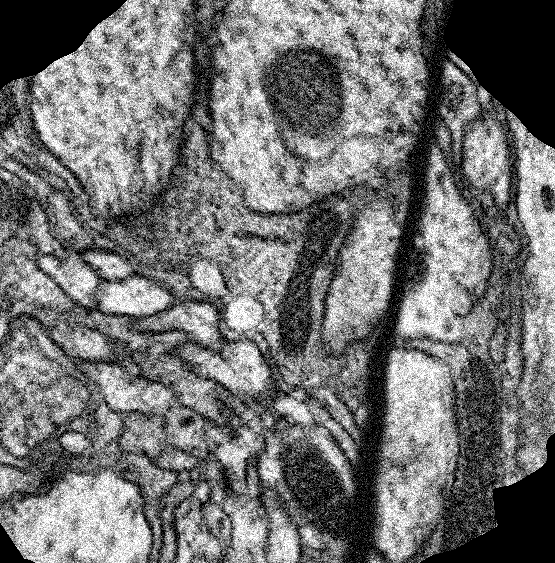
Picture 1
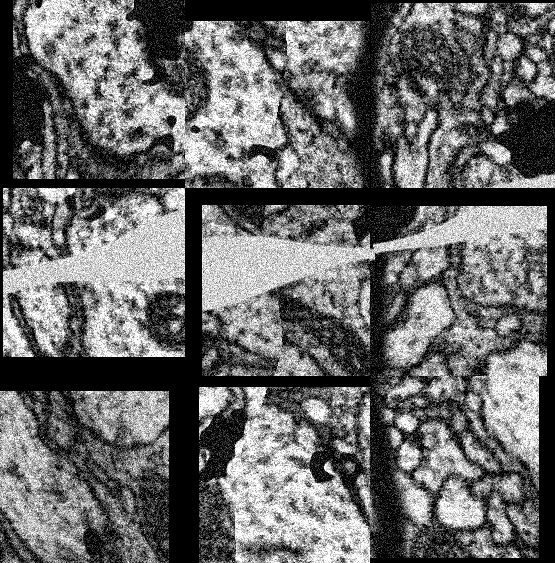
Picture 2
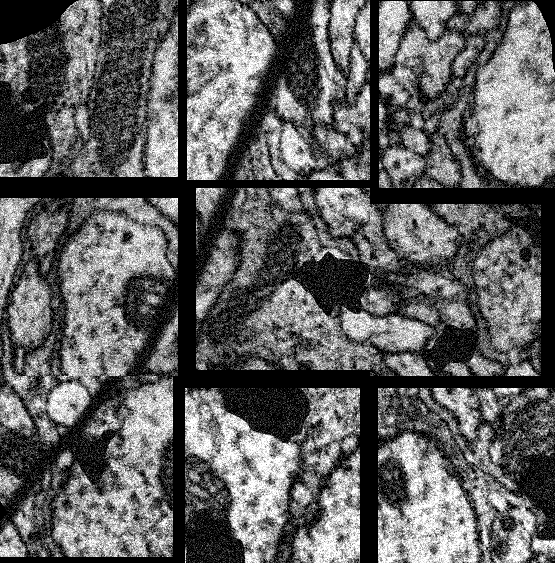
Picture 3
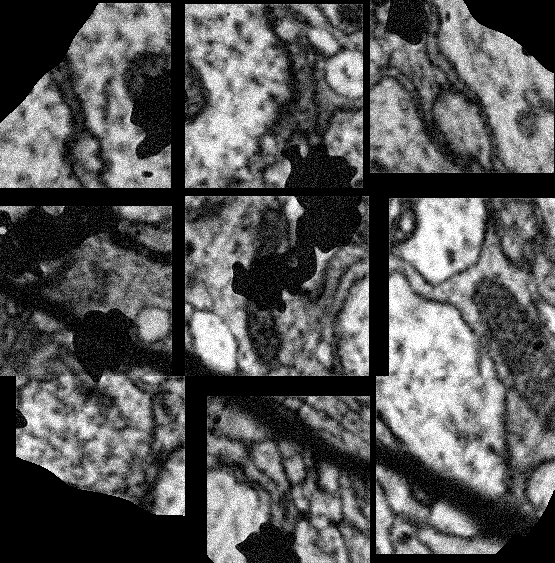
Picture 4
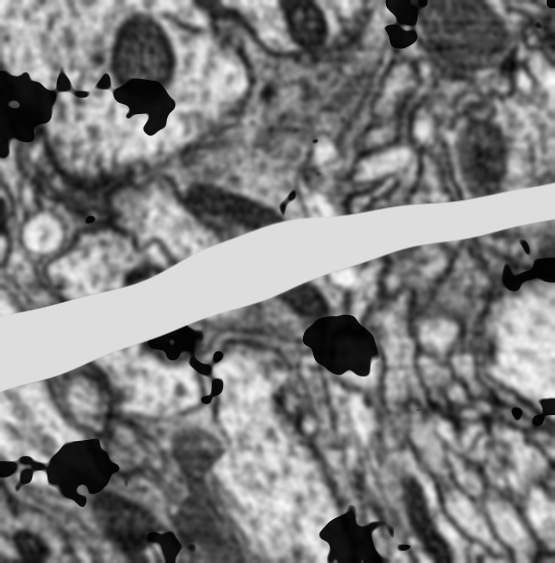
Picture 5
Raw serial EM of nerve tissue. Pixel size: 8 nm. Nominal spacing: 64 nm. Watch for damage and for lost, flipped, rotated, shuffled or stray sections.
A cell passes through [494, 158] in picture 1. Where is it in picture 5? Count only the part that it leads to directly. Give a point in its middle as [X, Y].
[90, 405]

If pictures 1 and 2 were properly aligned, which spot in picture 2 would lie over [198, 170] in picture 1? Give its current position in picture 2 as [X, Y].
[305, 146]

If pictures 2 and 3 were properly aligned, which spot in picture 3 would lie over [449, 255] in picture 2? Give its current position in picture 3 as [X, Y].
[476, 297]

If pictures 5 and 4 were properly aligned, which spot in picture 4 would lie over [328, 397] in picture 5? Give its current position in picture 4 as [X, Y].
[328, 418]

